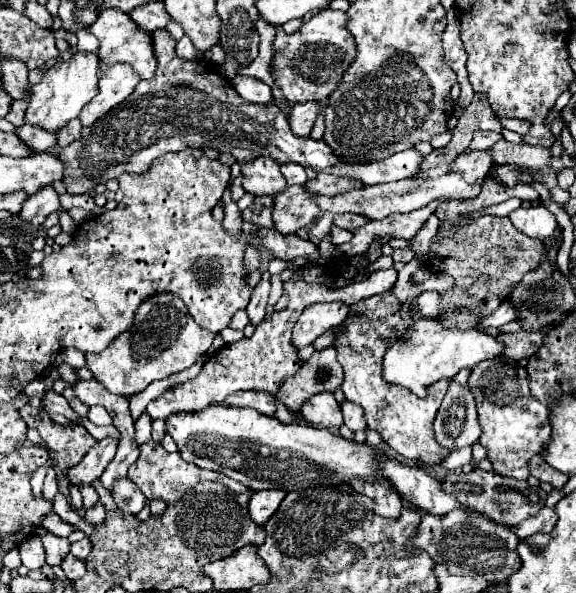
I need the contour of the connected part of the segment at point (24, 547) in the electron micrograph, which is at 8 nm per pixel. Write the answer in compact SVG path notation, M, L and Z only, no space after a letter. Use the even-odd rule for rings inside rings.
M37 535L23 541L19 547L19 553L21 553L21 561L27 569L39 569L45 565L45 549Z

